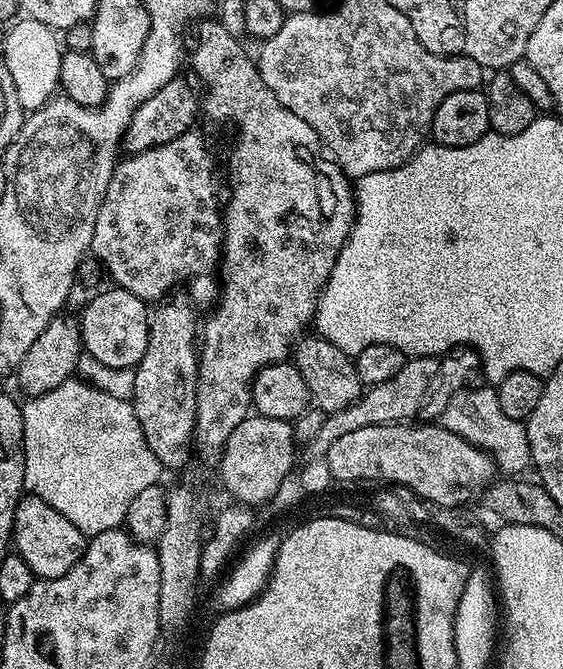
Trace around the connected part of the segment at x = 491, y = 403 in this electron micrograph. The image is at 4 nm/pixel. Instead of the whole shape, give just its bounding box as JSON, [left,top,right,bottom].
[438,386,531,474]

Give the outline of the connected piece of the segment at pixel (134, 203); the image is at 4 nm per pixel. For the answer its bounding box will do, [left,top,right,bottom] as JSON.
[91,130,225,305]

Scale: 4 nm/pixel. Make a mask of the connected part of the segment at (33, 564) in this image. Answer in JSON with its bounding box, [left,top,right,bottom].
[12,494,86,580]

